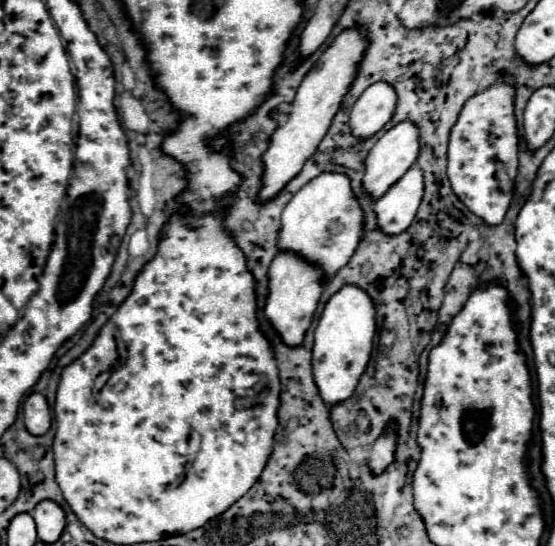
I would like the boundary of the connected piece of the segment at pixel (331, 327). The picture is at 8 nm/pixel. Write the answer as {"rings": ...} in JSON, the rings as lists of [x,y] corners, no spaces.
{"rings":[[[343,286],[337,294],[329,298],[325,304],[325,310],[319,318],[319,324],[315,328],[315,344],[313,344],[313,380],[319,388],[319,396],[327,406],[335,406],[339,402],[345,402],[351,398],[359,376],[365,372],[365,366],[371,356],[373,348],[373,338],[375,338],[375,306],[369,294],[365,290],[357,290],[357,286]]]}

